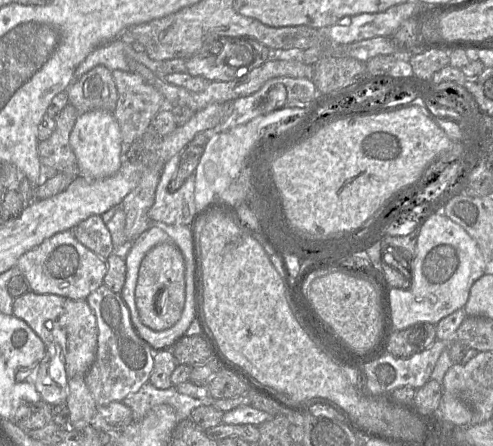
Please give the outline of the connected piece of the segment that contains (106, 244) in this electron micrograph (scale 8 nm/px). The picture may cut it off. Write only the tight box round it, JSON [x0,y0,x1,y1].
[72,215,116,259]

